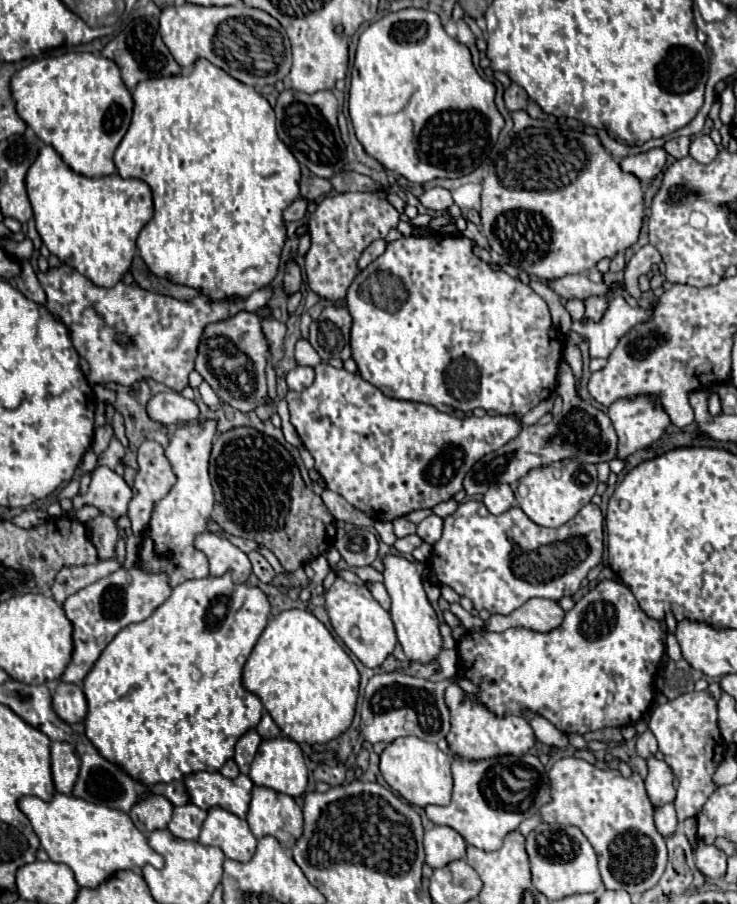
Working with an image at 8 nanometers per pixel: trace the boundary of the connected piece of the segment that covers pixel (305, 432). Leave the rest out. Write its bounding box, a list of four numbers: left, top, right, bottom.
[286,364,522,520]

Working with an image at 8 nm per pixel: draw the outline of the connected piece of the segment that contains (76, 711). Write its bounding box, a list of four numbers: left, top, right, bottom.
[52,682,88,724]

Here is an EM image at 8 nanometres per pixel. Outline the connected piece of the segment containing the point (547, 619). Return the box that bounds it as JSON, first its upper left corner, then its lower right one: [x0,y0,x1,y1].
[486,598,564,632]

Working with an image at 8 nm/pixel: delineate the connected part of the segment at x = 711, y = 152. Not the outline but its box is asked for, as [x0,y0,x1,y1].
[690,136,718,164]

